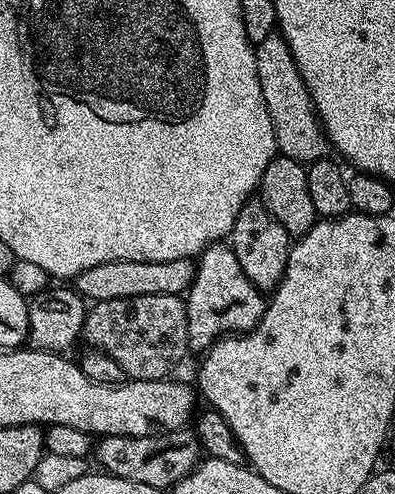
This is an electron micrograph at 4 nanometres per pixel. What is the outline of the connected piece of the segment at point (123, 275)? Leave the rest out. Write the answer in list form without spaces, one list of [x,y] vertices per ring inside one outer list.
[[[192,258],[169,259],[168,261],[110,261],[97,263],[73,278],[73,288],[80,297],[94,303],[105,299],[129,299],[133,295],[186,294],[195,278],[196,262]]]

